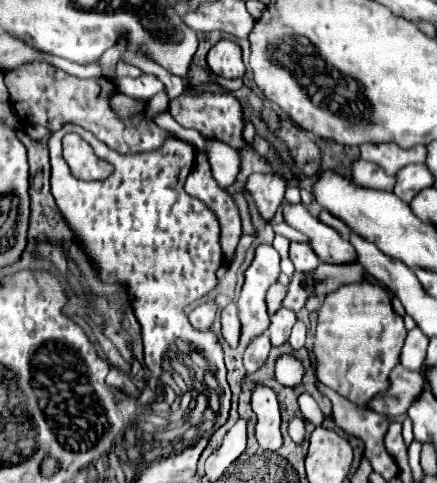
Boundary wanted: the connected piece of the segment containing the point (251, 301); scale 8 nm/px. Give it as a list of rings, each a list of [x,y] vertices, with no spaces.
[[[259,246],[253,264],[245,272],[245,284],[237,302],[241,320],[241,350],[245,350],[255,336],[261,336],[269,328],[271,320],[267,314],[265,294],[267,288],[279,280],[279,260],[281,258],[273,246]]]

